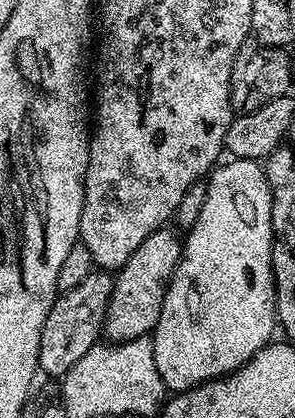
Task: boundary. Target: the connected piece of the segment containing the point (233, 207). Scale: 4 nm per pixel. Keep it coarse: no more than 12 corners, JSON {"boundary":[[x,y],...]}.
{"boundary":[[263,165],[206,178],[151,337],[172,394],[277,333]]}

